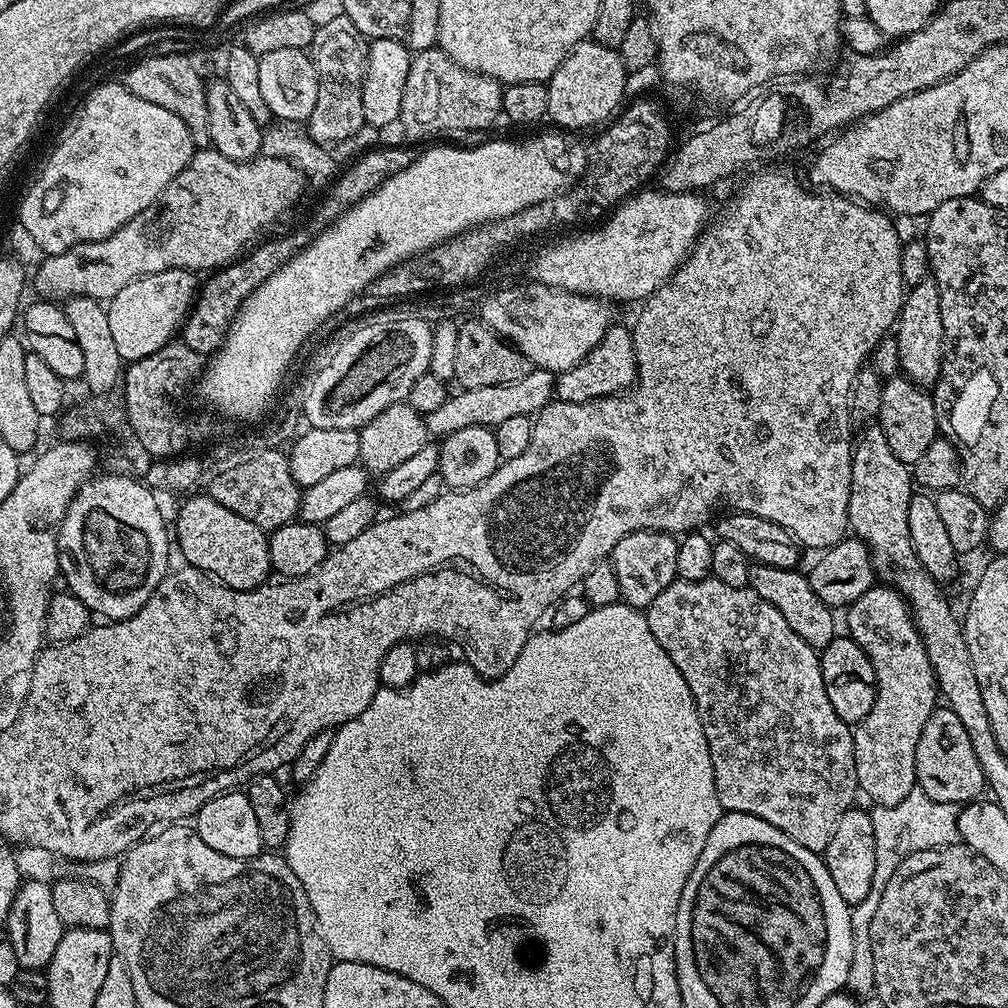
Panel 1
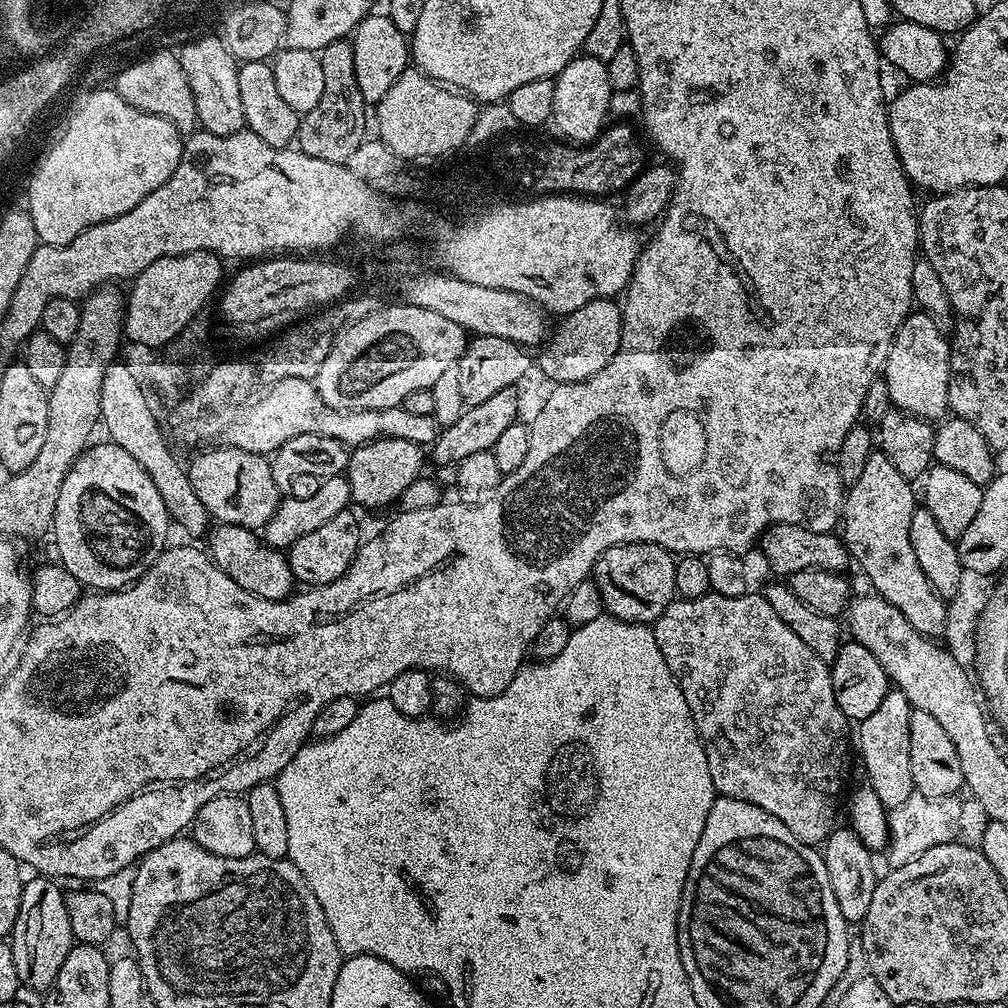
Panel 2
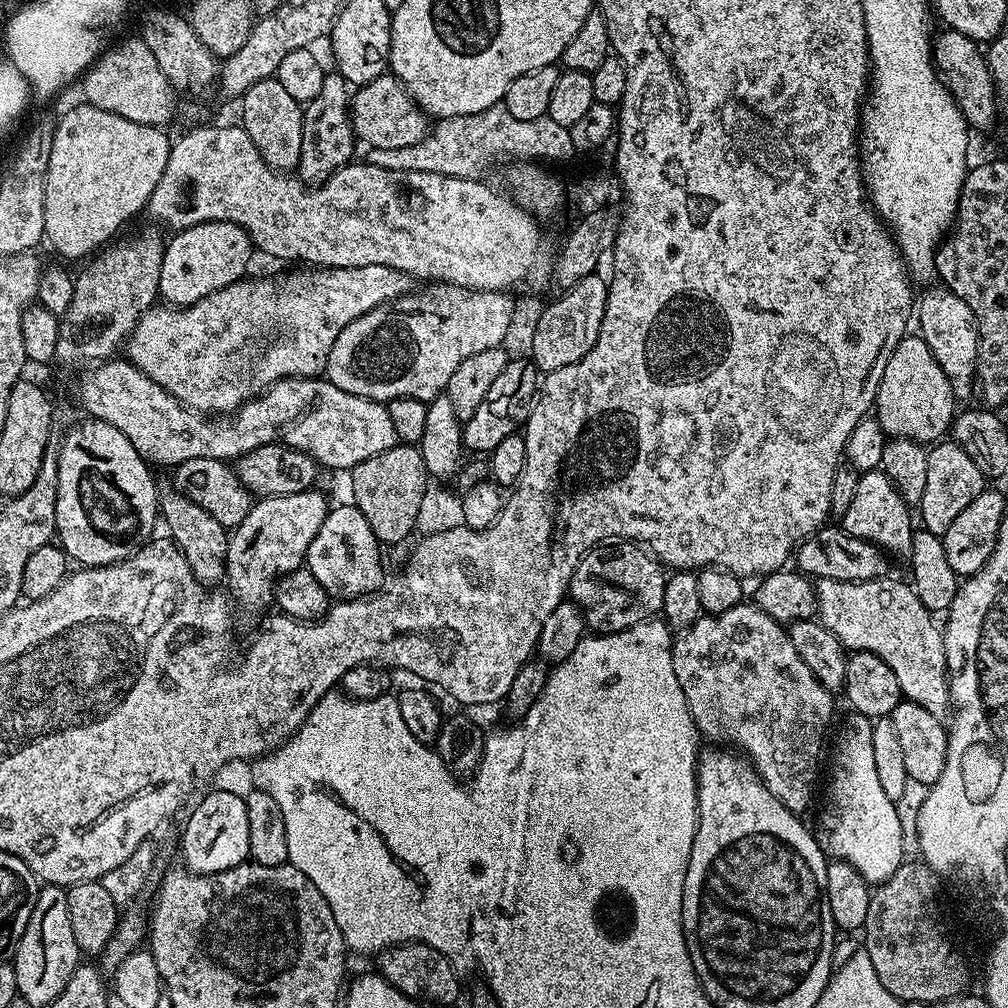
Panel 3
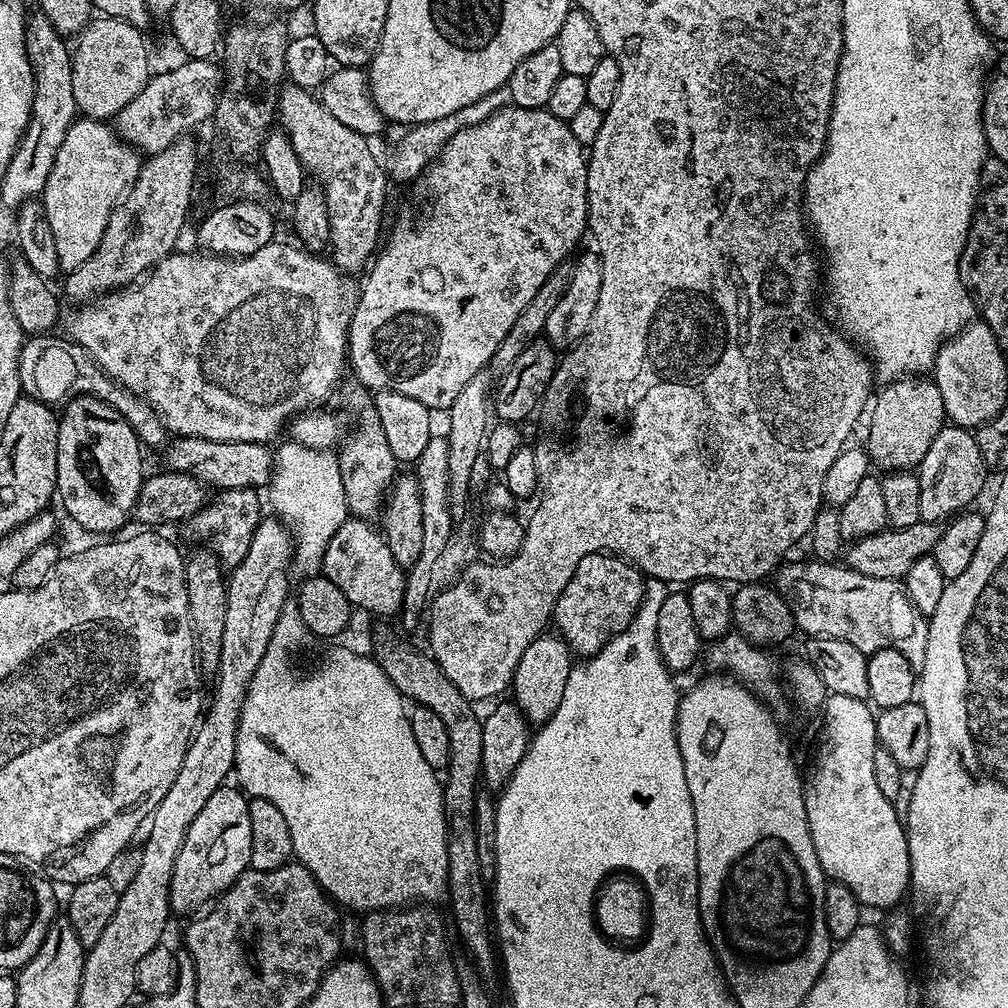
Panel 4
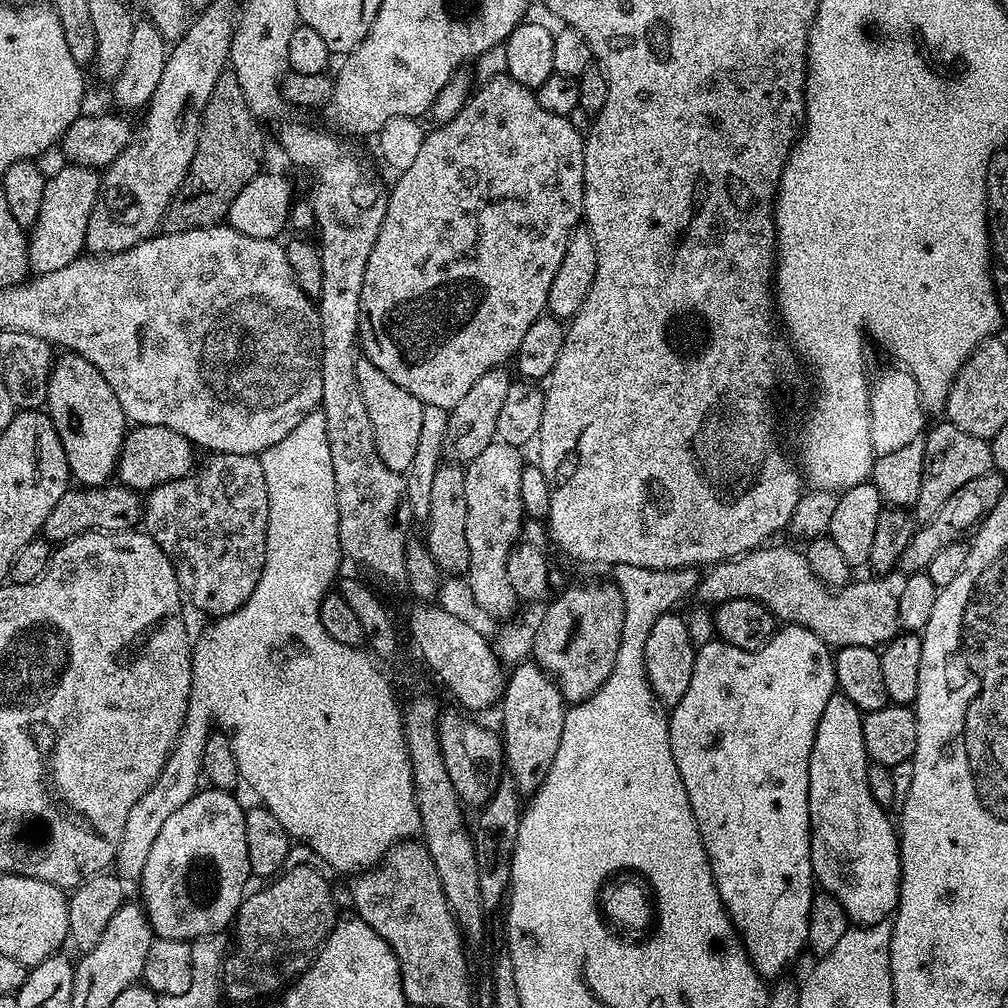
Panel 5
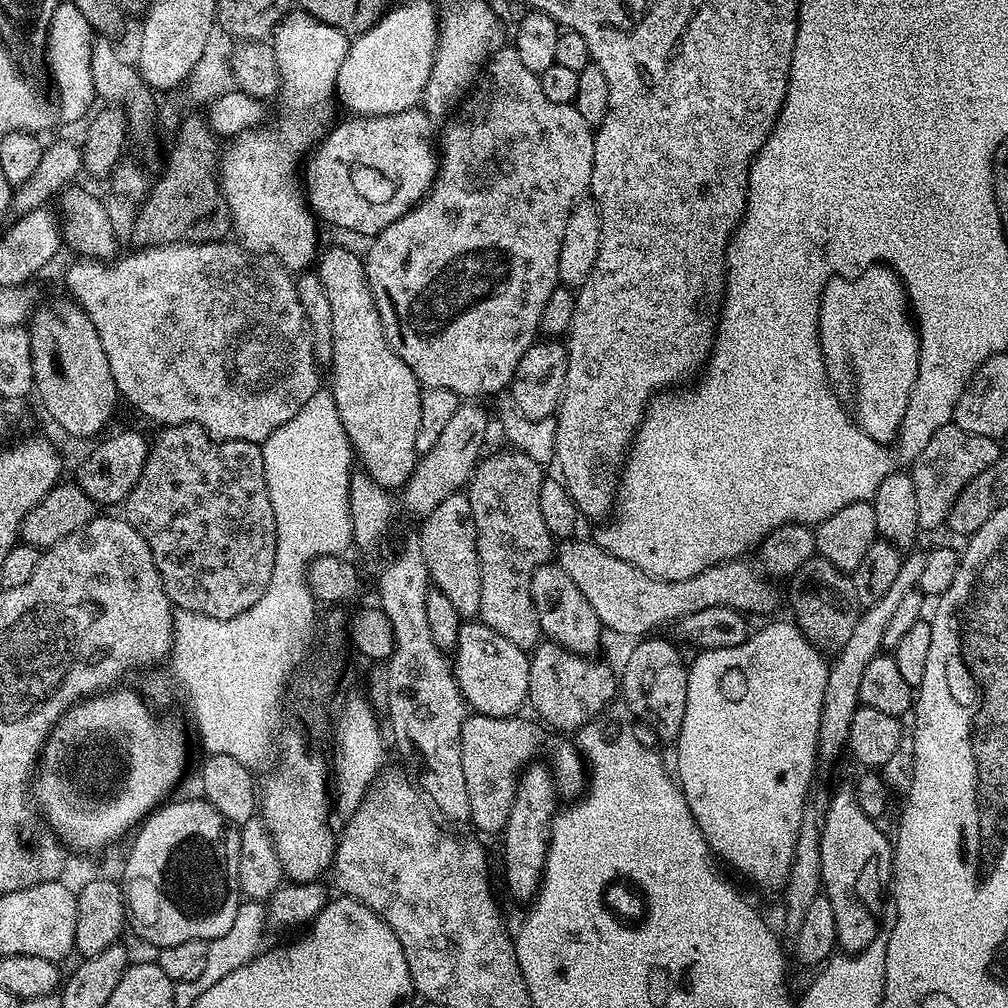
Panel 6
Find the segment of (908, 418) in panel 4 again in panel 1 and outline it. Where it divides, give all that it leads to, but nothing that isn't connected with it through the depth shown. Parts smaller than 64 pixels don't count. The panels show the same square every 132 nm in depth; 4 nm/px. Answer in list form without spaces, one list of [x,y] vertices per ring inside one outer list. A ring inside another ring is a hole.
[[[925,278],[907,289],[904,305],[900,307],[900,319],[894,325],[894,335],[898,342],[899,371],[915,384],[935,385],[940,380],[940,362],[944,358],[940,291],[935,280]]]

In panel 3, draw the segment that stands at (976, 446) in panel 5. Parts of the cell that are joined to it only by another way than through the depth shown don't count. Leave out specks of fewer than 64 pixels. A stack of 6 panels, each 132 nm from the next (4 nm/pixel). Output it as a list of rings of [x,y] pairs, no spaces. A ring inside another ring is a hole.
[[[936,442],[928,448],[928,466],[926,469],[926,490],[922,494],[918,505],[918,520],[922,523],[923,531],[943,537],[950,525],[978,494],[982,494],[986,487],[986,477],[982,469],[976,465],[974,458],[966,454],[954,442]]]

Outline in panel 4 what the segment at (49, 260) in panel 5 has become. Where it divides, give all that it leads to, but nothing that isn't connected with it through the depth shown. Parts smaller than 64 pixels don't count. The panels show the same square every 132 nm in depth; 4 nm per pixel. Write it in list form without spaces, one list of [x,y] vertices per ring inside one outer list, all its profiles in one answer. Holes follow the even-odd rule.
[[[76,118],[66,130],[65,141],[58,147],[53,169],[42,193],[46,218],[50,222],[50,230],[54,230],[54,246],[58,246],[58,262],[61,273],[67,274],[78,270],[94,250],[98,250],[98,242],[102,242],[102,234],[106,230],[106,222],[110,222],[110,214],[127,193],[130,185],[138,178],[141,153],[131,144],[120,139],[115,127],[103,120]]]

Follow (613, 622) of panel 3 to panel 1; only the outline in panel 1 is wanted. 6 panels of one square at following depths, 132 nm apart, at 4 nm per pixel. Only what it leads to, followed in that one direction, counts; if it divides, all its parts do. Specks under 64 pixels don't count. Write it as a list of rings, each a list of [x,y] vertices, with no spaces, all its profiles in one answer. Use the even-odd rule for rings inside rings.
[[[643,528],[641,532],[626,534],[614,546],[610,563],[614,574],[618,574],[620,598],[631,608],[647,609],[666,586],[677,579],[678,540],[671,532],[655,532],[653,528]]]

